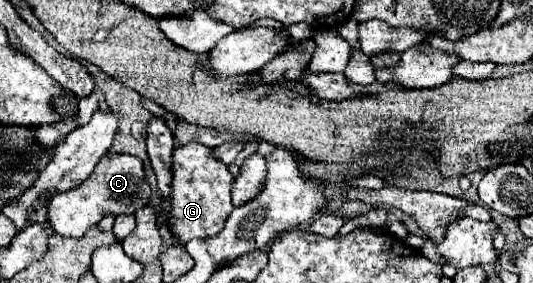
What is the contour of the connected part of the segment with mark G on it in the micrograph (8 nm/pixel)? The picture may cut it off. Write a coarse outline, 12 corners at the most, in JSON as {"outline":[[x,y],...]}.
{"outline":[[200,143],[174,149],[168,227],[212,237],[234,209],[228,167]]}

